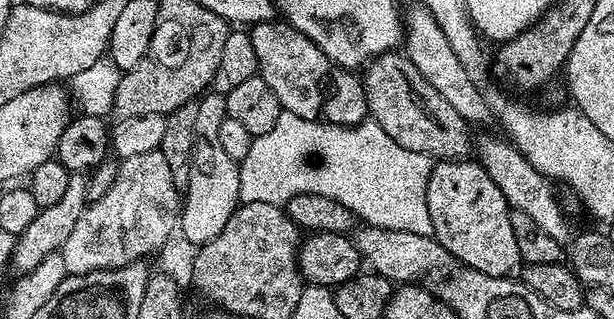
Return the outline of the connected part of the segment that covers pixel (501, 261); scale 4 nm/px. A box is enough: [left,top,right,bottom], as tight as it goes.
[427,159,523,277]

